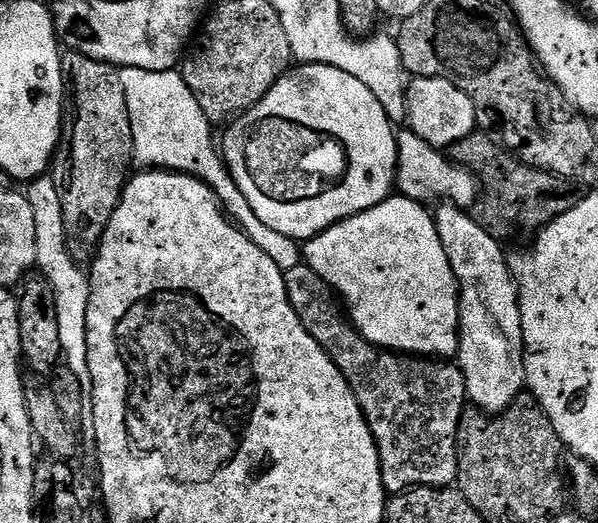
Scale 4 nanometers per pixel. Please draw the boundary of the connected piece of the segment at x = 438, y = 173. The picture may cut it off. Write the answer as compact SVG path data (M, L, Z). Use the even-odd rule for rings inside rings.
M410 128L398 131L399 164L395 175L395 186L404 198L411 198L414 202L431 204L434 198L443 198L444 203L453 206L470 208L475 205L480 192L480 185L476 175L466 166L457 166L442 149L421 140ZM403 130L403 131L402 131Z

